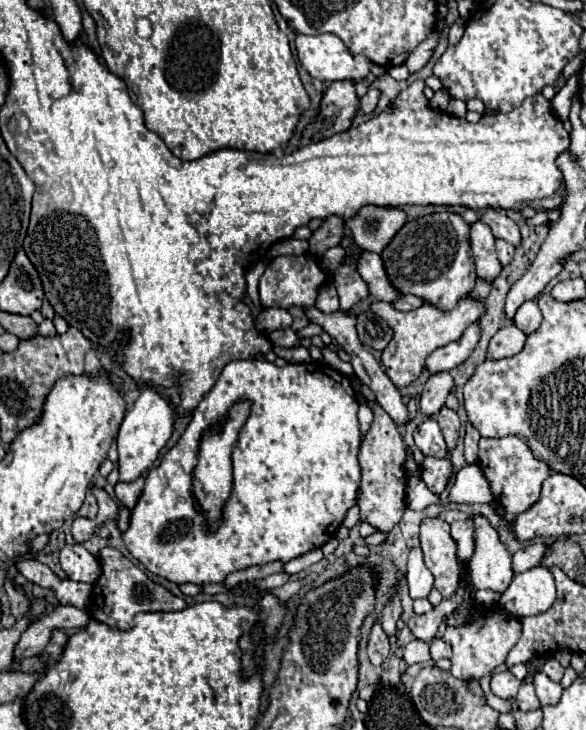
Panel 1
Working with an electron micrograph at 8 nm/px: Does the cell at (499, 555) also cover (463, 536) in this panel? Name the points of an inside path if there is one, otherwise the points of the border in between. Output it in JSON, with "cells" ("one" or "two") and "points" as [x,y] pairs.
{"cells":"two","points":[[467,565],[475,549],[475,525],[474,523],[472,523],[471,518]]}

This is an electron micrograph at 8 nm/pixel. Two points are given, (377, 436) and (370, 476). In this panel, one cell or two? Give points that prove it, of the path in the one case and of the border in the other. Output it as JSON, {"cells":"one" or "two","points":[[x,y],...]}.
{"cells":"one","points":[[372,475]]}

